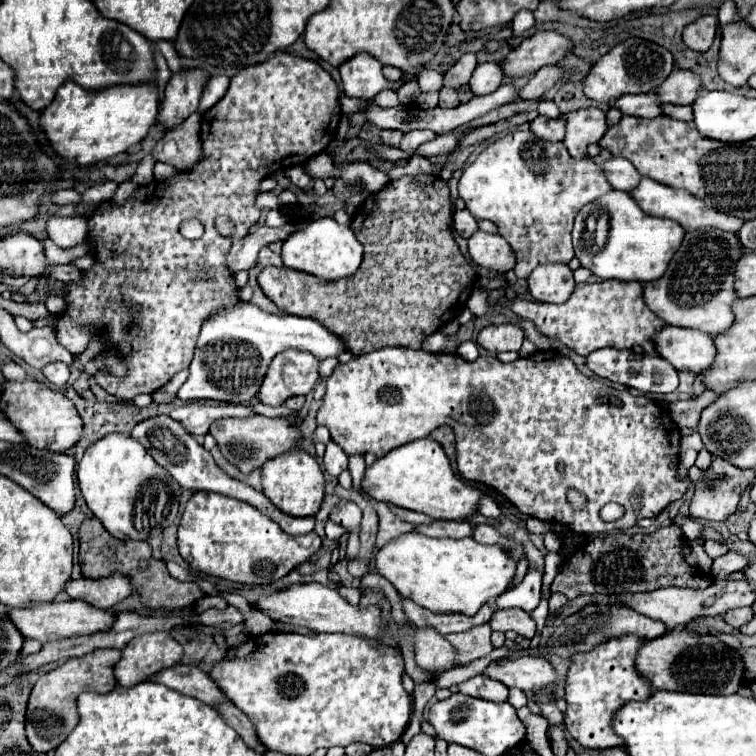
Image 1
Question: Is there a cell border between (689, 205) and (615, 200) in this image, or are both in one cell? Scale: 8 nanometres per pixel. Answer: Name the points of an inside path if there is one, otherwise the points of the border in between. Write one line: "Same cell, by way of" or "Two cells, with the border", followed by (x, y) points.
Two cells, with the border (631, 193), (635, 202), (645, 214), (675, 220), (686, 231)

